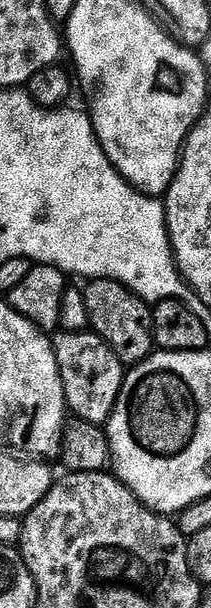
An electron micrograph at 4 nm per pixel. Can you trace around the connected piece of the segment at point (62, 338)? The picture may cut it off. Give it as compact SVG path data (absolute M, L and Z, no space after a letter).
M59 330L54 333L53 343L57 370L61 374L70 415L74 419L84 420L90 424L106 425L121 394L125 375L124 364L94 330L81 332Z

